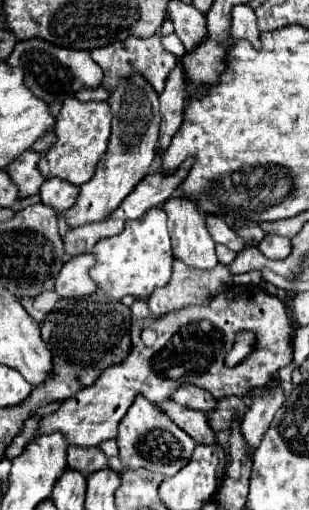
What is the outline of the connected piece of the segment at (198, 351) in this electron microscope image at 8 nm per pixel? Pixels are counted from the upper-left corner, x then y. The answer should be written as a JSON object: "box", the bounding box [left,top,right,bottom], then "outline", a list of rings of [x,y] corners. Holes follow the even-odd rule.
{"box":[30,284,292,446],"outline":[[[254,284],[232,286],[218,294],[208,306],[182,308],[162,318],[154,318],[146,302],[136,300],[132,304],[132,350],[126,360],[118,366],[106,368],[90,388],[84,388],[70,400],[64,400],[54,414],[44,416],[30,440],[50,432],[62,432],[68,446],[98,446],[100,442],[116,436],[118,424],[136,396],[146,396],[150,402],[166,400],[180,384],[204,388],[214,398],[250,398],[254,388],[262,388],[280,368],[290,364],[292,352],[288,340],[290,324],[284,304]],[[146,328],[156,332],[156,340],[152,344],[144,344],[140,338]],[[238,330],[252,330],[258,342],[242,364],[228,368],[224,364],[224,356],[230,352]]]}

